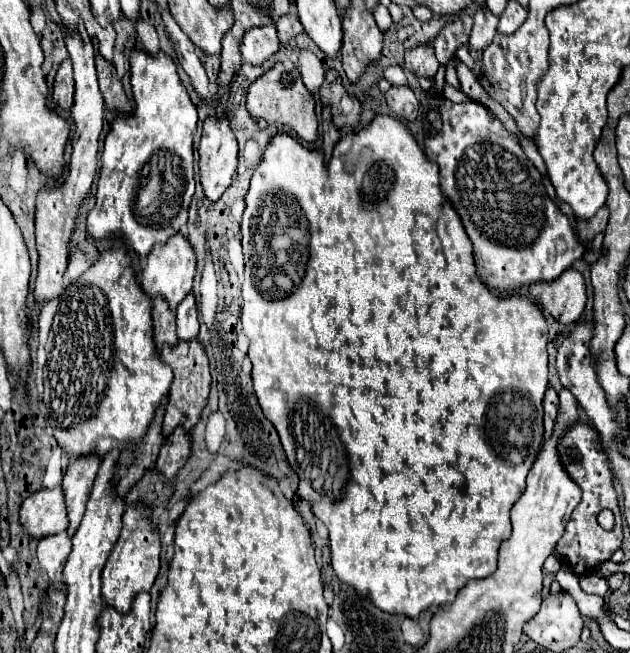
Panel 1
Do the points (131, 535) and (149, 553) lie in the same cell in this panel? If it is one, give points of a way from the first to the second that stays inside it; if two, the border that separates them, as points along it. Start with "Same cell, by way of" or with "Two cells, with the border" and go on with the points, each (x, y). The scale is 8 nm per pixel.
Same cell, by way of (141, 545)

